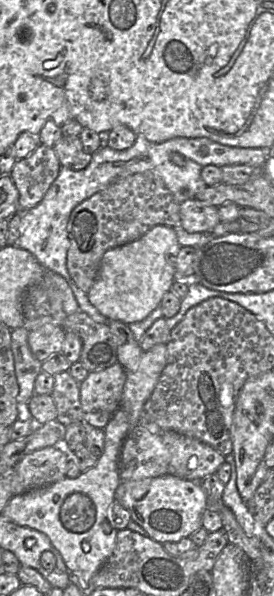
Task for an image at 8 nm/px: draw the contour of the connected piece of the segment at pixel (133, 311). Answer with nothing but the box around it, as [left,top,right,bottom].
[87,225,180,324]

